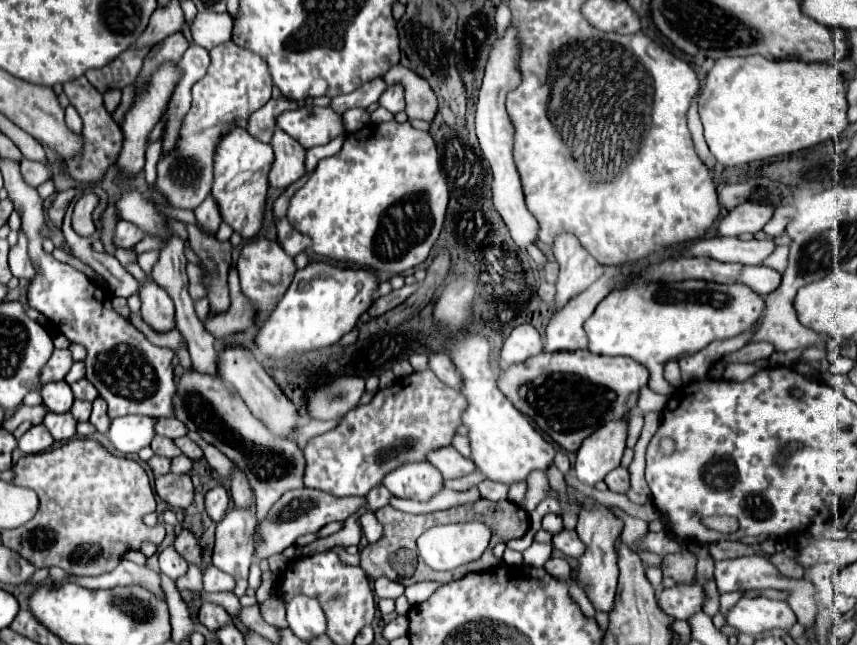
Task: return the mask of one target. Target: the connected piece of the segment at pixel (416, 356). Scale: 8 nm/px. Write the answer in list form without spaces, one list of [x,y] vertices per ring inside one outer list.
[[[414,352],[414,354],[411,354],[408,359],[414,371],[419,372],[428,369],[427,354],[422,354],[422,352]]]

